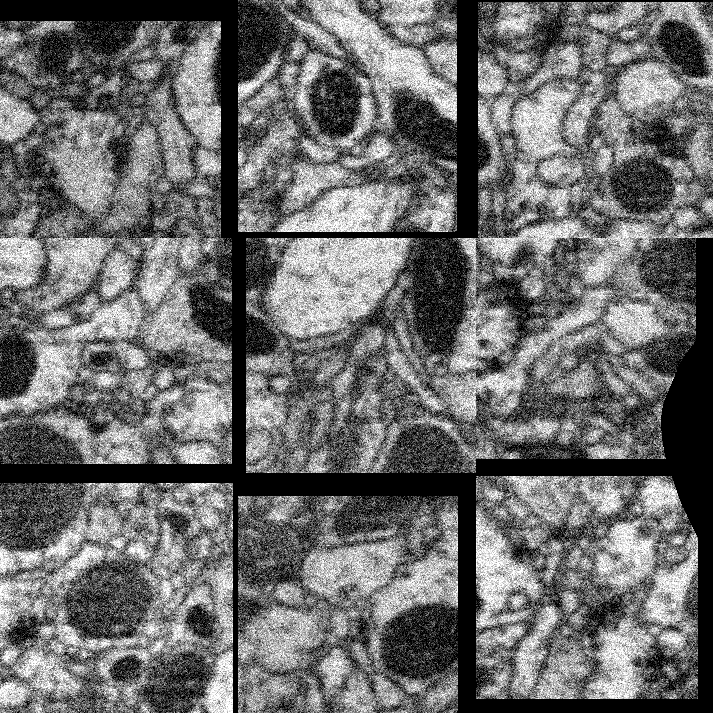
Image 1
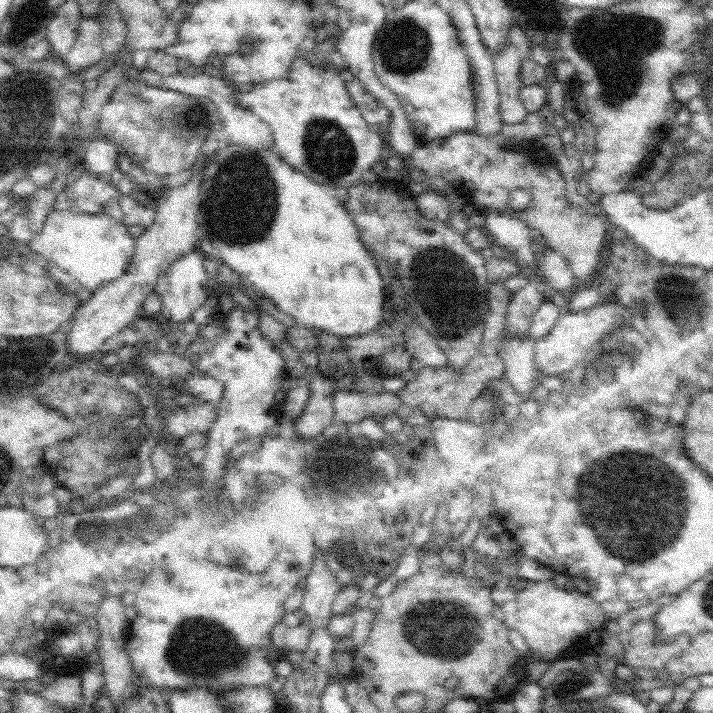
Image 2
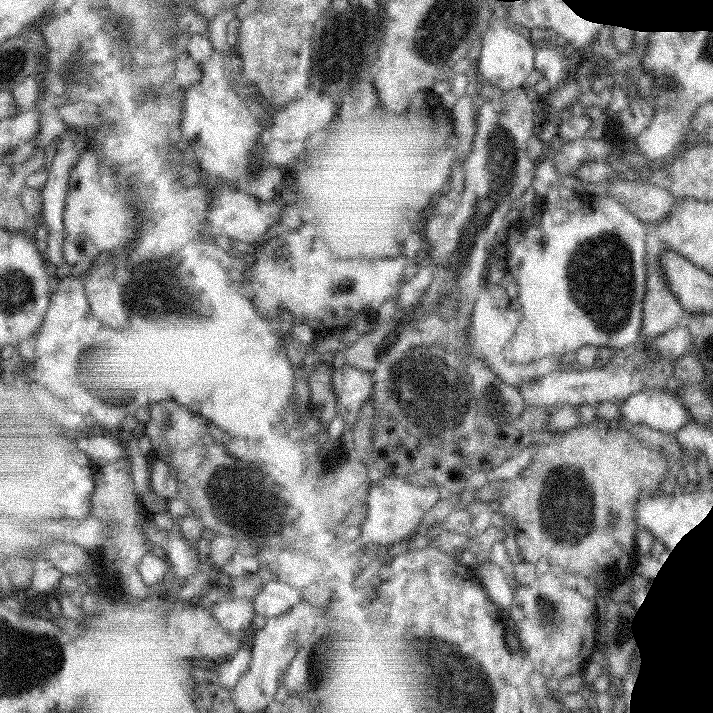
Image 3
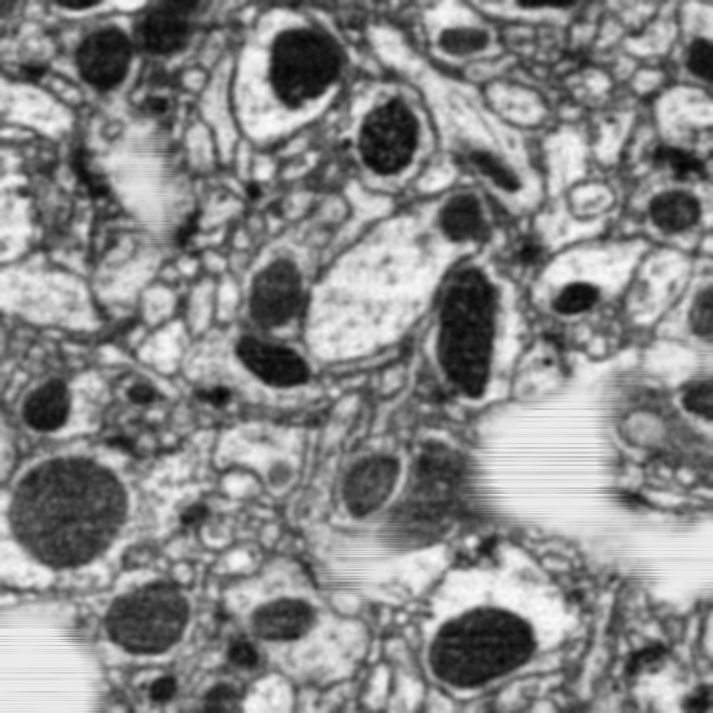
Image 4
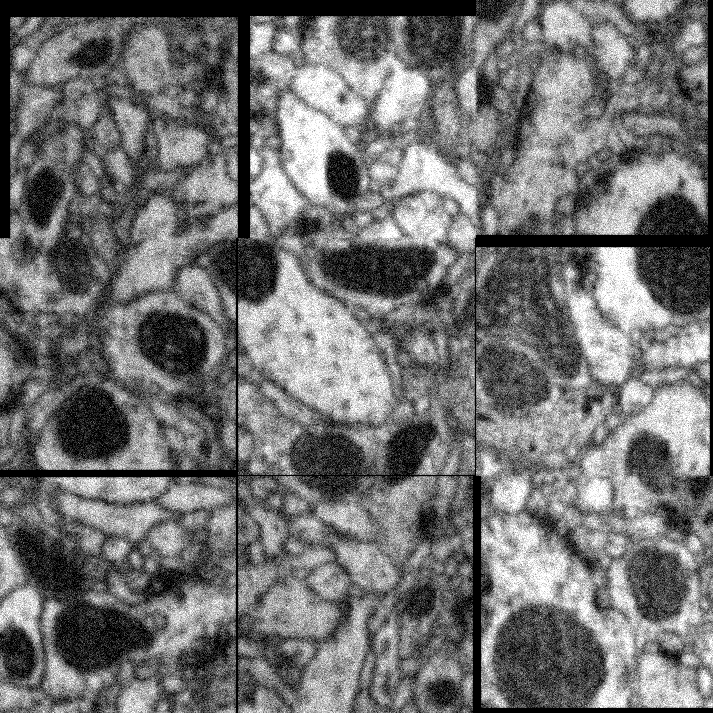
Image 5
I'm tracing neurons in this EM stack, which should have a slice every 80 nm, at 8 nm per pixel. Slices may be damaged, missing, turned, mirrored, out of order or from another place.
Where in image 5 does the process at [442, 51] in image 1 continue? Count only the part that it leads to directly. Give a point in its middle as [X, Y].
[156, 223]

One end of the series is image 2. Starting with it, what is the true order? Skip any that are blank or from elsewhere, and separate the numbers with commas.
2, 3, 5, 4, 1

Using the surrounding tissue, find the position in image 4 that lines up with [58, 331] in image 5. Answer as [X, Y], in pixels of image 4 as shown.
[401, 27]

